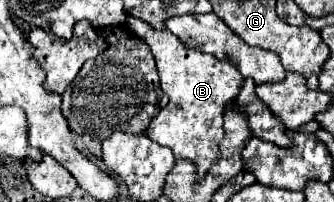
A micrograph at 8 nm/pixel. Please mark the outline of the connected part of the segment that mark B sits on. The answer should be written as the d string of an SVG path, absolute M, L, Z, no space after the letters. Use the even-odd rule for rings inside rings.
M128 16L126 24L150 46L160 72L160 88L170 98L166 108L152 118L146 136L156 144L170 148L176 160L190 160L196 166L196 178L204 178L208 168L220 160L218 144L224 138L222 116L228 100L232 100L242 86L240 72L216 56L186 48L168 30L156 30L150 24L144 24L144 20L136 20L136 16Z

